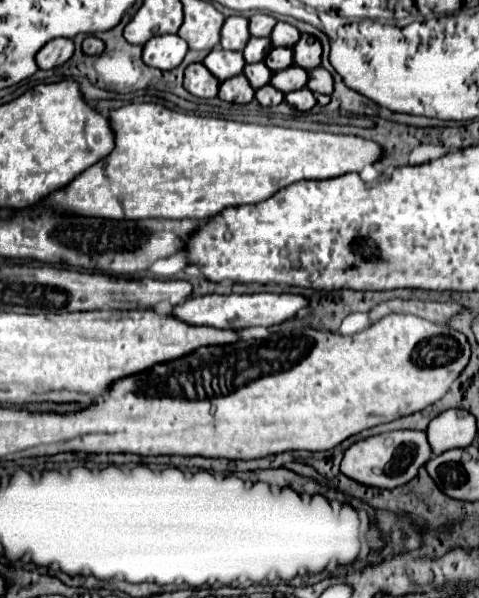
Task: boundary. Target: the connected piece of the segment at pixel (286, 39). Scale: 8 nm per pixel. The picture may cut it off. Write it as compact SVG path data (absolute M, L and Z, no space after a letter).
M282 21L276 23L274 33L270 35L274 47L294 47L296 41L298 41L298 37L300 37L300 31L294 25L282 23Z

